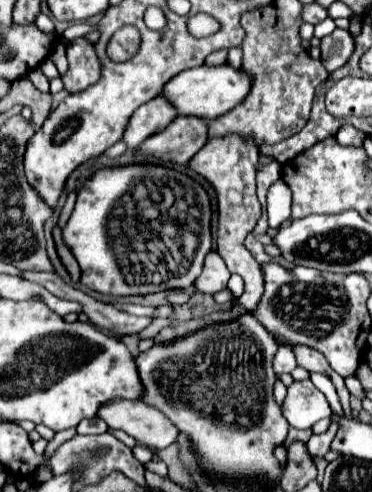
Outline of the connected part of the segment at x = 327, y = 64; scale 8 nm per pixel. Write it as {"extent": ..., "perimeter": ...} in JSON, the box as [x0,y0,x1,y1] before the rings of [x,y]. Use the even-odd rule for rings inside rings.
{"extent":[322,28,354,72],"perimeter":[[[336,28],[330,36],[322,38],[322,64],[328,72],[334,72],[338,68],[342,68],[352,52],[354,52],[354,38],[350,34],[346,34],[346,30]]]}

